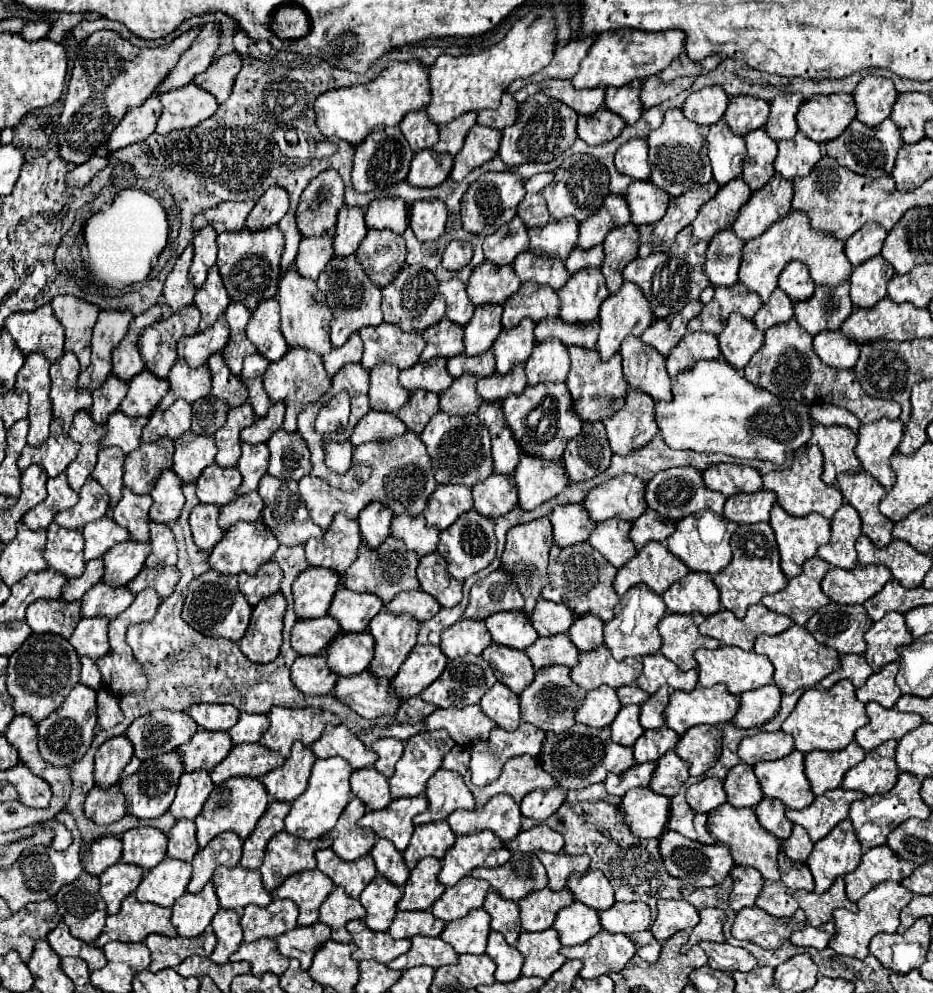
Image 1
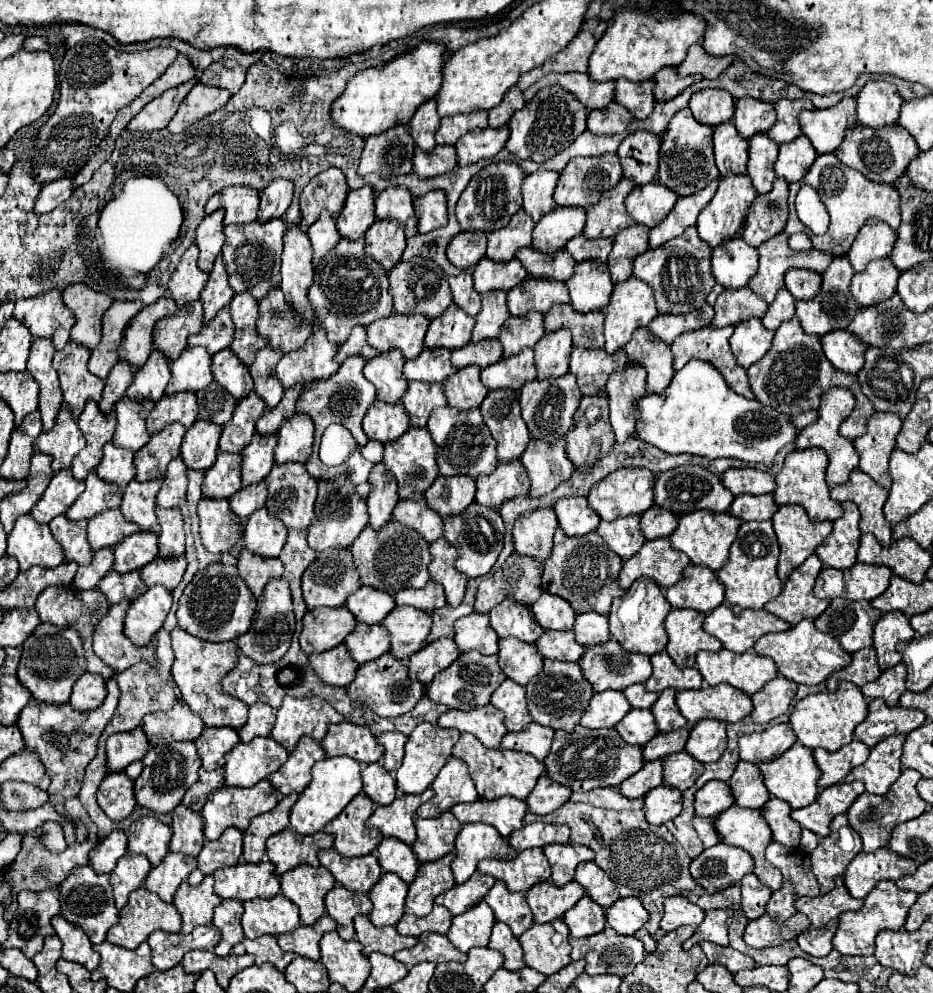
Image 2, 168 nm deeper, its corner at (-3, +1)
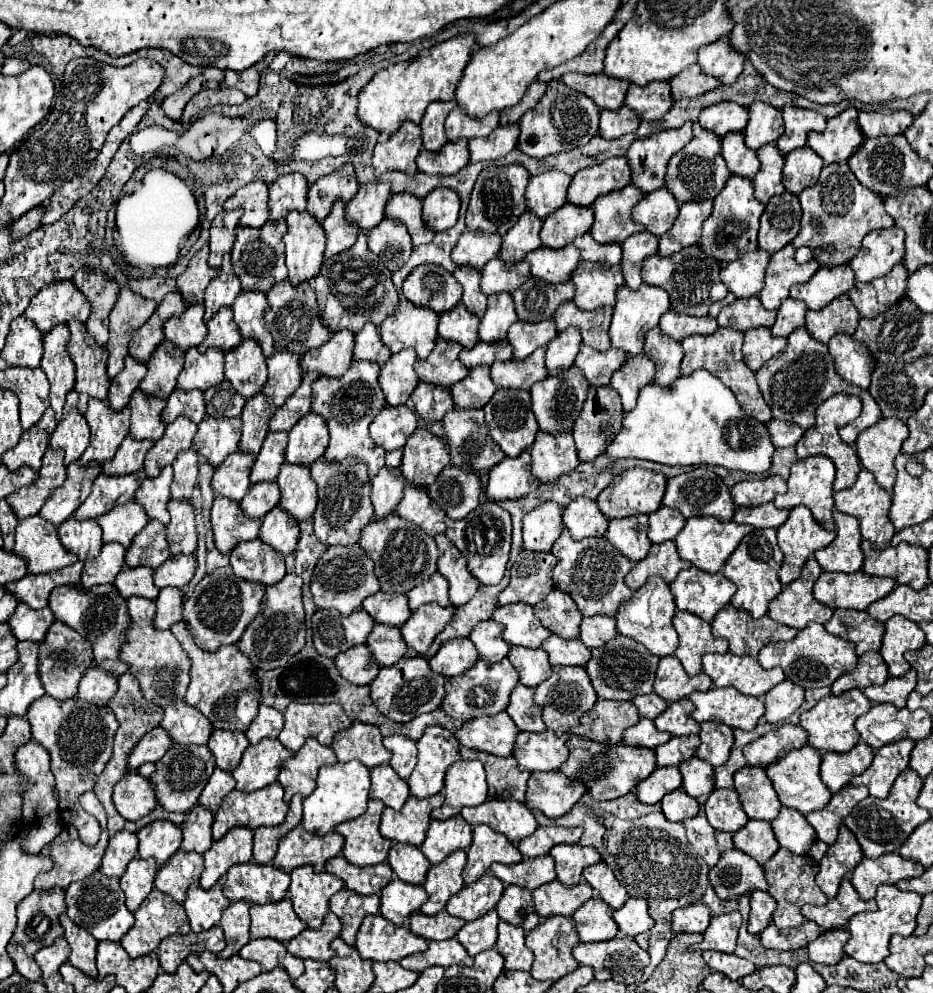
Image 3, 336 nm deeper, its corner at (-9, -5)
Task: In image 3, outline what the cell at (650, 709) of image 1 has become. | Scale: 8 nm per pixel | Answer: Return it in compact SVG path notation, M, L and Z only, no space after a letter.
M688 698L680 700L680 702L672 702L656 720L656 728L662 732L670 732L672 736L690 736L690 734L698 734L700 732L700 724L694 722L694 718L690 716L694 710L692 702Z

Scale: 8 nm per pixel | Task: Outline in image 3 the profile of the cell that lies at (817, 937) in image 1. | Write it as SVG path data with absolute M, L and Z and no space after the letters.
M848 930L822 932L814 942L808 944L810 960L820 964L838 964L844 958L844 944L848 942L848 938Z

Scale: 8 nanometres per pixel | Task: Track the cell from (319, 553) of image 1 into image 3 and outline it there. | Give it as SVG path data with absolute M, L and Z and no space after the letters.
M320 458L310 466L310 470L312 478L318 484L318 506L312 518L314 534L326 546L356 544L362 528L374 518L368 468L358 458L348 458L348 462L324 462L324 458Z

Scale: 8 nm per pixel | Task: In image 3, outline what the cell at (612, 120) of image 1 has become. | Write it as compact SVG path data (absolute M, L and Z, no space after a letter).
M622 106L614 112L612 110L600 112L600 136L606 140L614 140L628 132L636 132L638 124L640 124L638 114L628 106Z

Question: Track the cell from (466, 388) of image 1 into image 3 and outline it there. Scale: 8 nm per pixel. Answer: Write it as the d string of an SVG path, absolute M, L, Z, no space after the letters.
M488 366L472 368L462 382L452 386L454 404L458 408L484 408L494 392L496 386L490 378Z

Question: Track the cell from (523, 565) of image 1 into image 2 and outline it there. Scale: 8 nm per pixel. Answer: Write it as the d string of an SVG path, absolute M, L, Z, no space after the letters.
M540 508L522 514L514 522L514 530L512 530L516 554L530 556L542 566L544 560L550 558L552 536L556 528L558 528L558 520L552 508Z

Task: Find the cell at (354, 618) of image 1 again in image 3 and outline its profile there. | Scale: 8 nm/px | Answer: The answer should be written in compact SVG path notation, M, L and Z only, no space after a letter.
M376 592L362 602L362 608L374 618L374 622L390 624L390 626L398 626L398 628L410 618L408 600L404 594Z

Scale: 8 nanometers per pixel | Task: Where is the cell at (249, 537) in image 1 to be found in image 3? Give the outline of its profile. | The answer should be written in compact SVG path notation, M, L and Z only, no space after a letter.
M276 506L274 510L270 510L264 516L262 528L260 528L260 540L264 544L268 544L274 550L278 550L280 554L288 556L290 552L296 550L298 538L300 538L298 520L288 516L280 506Z

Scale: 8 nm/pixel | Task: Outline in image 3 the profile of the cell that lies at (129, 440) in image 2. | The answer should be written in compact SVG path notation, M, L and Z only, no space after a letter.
M136 390L130 398L130 436L136 440L160 440L164 434L164 422L160 422L160 412L166 406L164 398L152 398L142 390Z

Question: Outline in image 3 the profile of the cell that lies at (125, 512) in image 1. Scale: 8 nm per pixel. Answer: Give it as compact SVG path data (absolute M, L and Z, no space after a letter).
M166 466L156 478L146 478L134 494L134 500L140 502L150 520L160 520L162 524L170 522L170 514L166 504L170 500L170 482L172 482L172 466Z

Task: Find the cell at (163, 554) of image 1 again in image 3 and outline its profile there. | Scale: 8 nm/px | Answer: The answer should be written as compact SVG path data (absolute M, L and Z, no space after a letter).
M168 502L170 524L166 528L166 538L172 554L194 554L196 552L196 522L194 508L190 502Z

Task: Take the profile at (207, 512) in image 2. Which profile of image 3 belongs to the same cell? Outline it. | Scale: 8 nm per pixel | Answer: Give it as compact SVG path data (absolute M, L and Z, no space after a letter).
M216 496L212 504L212 530L214 530L214 542L222 554L230 554L236 544L244 540L258 538L262 520L244 518L244 512L240 510L238 502L232 502L230 498Z

